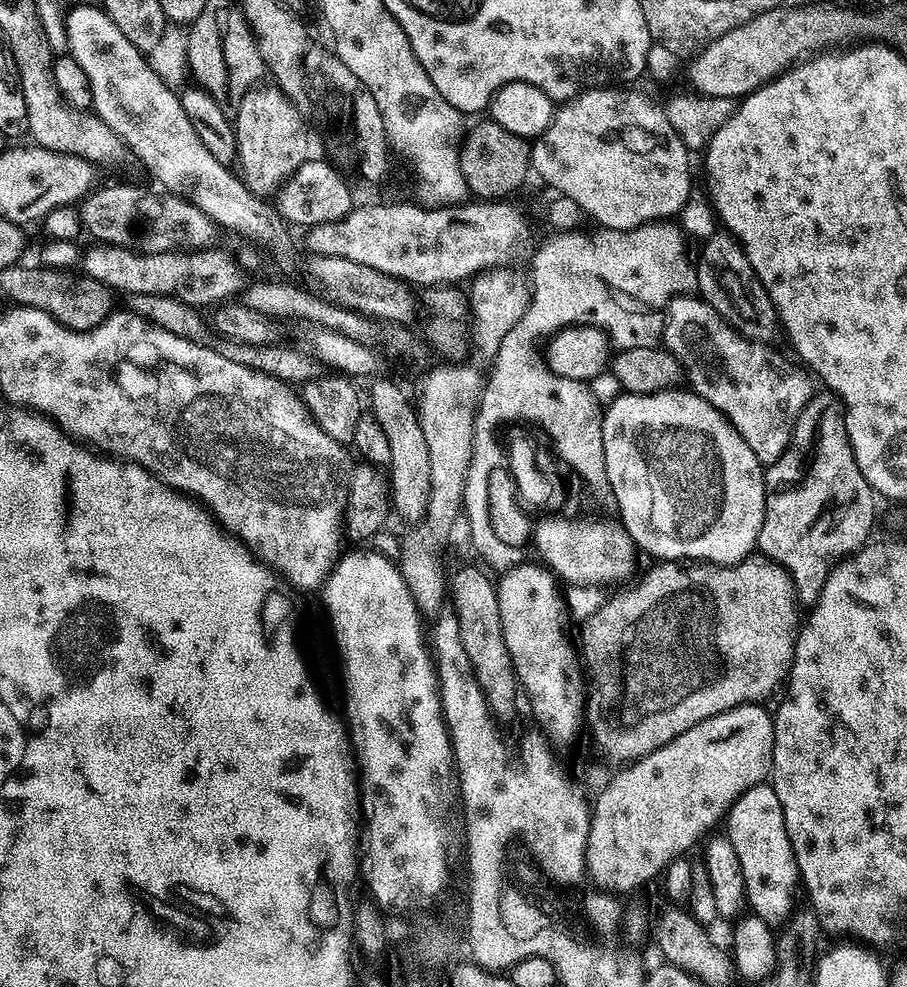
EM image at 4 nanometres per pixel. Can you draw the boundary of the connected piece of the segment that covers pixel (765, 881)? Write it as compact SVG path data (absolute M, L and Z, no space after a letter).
M771 783L754 786L733 802L727 824L727 838L734 846L734 854L738 854L738 862L742 862L747 907L771 926L783 925L794 911L792 899L796 896L796 886L798 890L798 873L792 843L786 834L782 802L778 802Z

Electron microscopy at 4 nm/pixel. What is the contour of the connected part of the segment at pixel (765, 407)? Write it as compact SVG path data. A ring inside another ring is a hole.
M677 294L664 309L662 344L681 366L687 387L714 406L742 434L746 446L767 466L779 460L788 448L794 426L814 395L813 377L803 367L795 368L769 345L756 344L736 332L710 305L696 294Z

